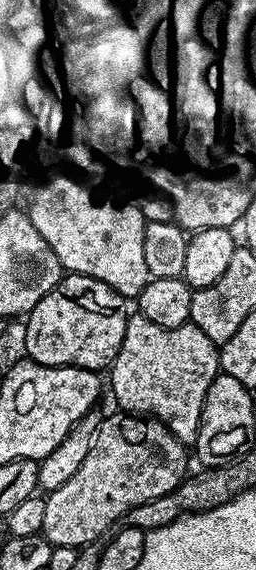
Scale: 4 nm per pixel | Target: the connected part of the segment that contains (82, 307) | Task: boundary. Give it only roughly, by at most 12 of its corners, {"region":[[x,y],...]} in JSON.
{"region":[[66,274],[24,320],[24,354],[108,368],[125,303]]}

